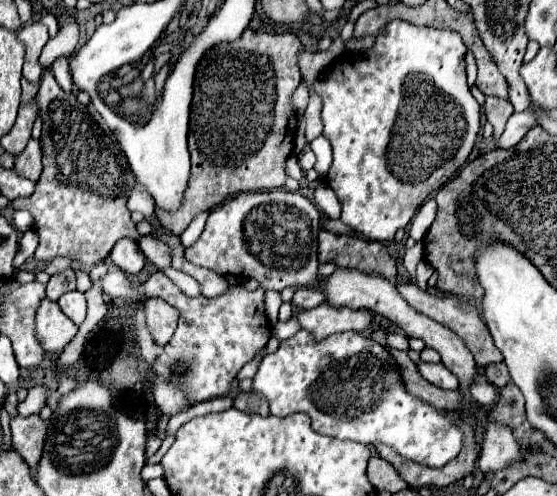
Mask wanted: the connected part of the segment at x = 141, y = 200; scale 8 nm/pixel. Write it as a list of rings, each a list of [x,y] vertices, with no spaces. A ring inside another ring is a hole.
[[[134,186],[134,190],[130,192],[126,206],[128,206],[130,212],[138,210],[138,212],[142,212],[144,216],[152,216],[152,214],[154,214],[154,200],[152,200],[152,196],[150,196],[146,190],[138,188],[138,186]]]

